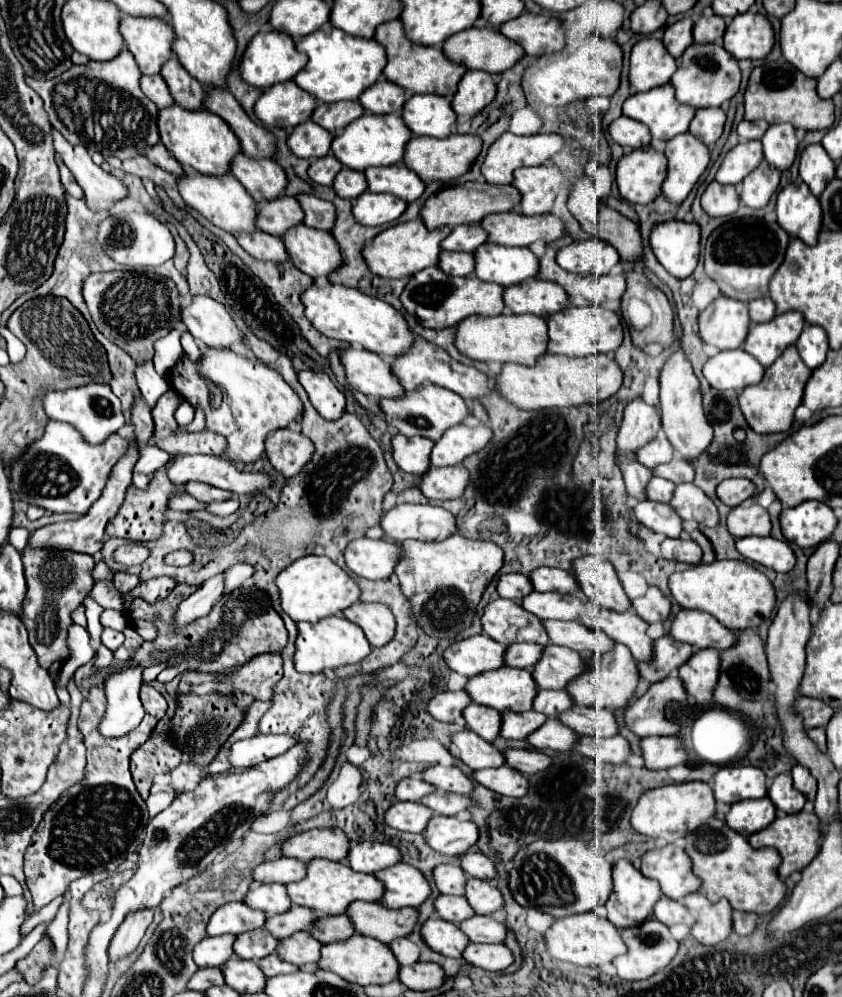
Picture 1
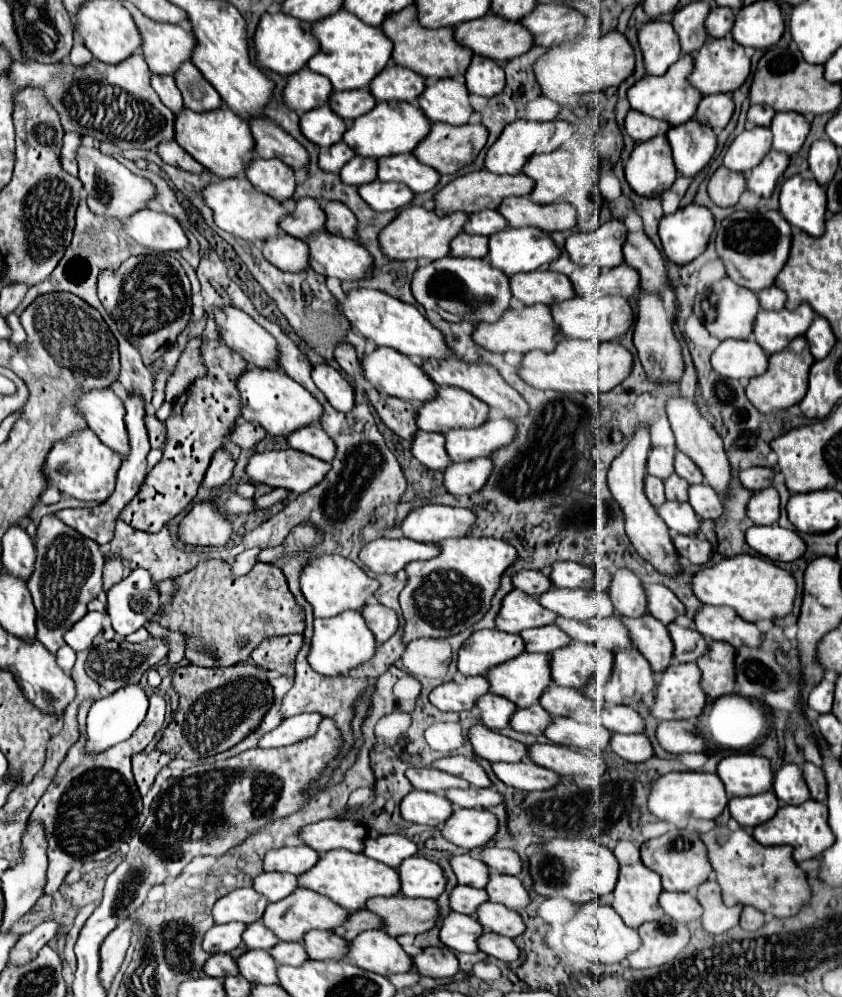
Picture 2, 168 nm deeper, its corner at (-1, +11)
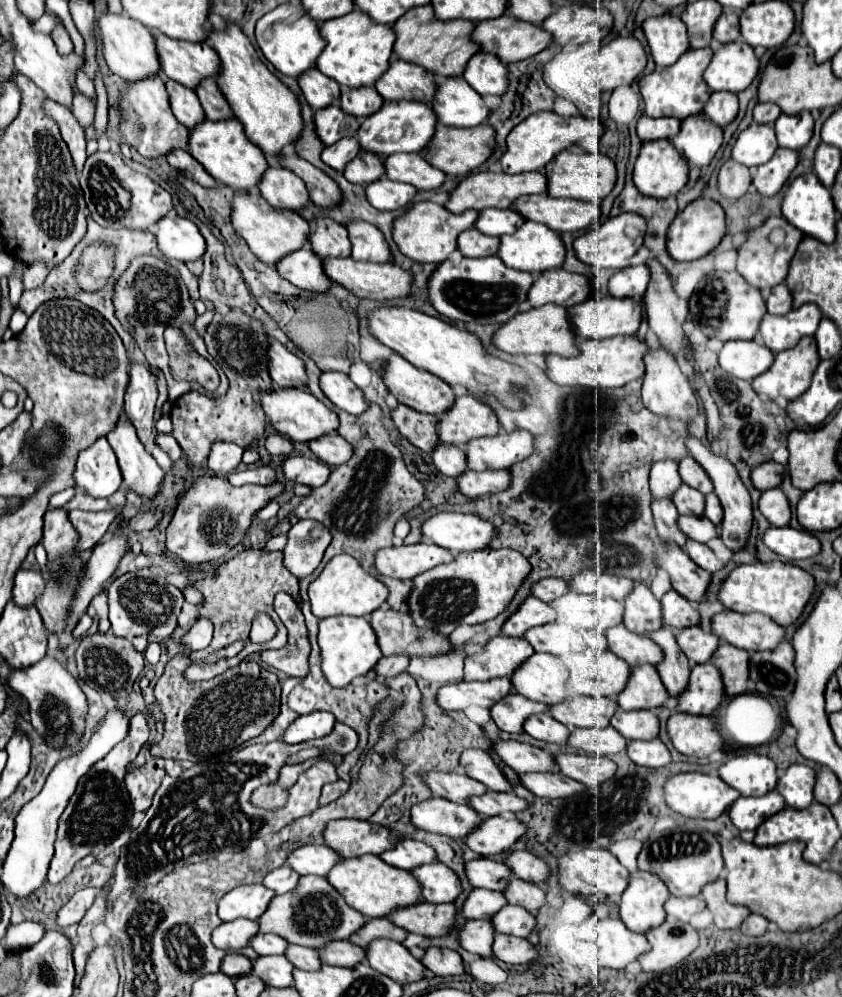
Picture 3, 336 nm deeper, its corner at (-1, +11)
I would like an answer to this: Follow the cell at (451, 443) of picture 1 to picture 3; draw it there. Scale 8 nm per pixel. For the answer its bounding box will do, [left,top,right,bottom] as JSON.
[466,430,534,470]

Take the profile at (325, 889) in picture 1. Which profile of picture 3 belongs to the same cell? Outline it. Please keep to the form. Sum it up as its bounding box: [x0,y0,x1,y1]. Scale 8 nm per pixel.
[326,856,422,920]

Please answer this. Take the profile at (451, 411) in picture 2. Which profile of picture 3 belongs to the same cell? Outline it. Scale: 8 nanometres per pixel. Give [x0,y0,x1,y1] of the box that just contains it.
[438,396,500,446]

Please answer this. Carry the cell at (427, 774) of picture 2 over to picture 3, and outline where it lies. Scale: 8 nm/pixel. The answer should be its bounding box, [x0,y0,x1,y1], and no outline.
[424,772,488,804]

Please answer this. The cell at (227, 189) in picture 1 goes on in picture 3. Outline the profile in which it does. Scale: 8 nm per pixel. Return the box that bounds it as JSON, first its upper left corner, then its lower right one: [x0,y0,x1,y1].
[232,190,310,264]

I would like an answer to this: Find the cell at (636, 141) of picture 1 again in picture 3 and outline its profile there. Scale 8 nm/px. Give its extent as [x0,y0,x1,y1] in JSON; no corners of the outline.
[636,114,680,142]

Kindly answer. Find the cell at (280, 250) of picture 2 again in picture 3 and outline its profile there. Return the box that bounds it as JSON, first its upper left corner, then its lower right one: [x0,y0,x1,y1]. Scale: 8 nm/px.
[276,248,332,294]

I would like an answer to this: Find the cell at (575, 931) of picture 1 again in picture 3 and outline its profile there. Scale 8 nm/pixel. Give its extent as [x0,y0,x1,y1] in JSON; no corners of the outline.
[596,918,650,970]

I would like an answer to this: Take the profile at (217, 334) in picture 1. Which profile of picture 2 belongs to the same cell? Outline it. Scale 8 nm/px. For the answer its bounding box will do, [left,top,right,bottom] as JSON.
[218,304,278,368]

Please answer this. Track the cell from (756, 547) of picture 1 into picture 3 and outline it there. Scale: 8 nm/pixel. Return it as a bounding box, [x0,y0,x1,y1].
[764,526,822,560]

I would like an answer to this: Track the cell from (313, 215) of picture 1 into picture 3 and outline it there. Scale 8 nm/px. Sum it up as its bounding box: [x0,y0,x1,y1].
[348,222,392,264]

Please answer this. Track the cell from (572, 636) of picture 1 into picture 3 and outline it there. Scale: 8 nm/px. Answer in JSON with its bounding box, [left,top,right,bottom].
[606,624,660,666]

